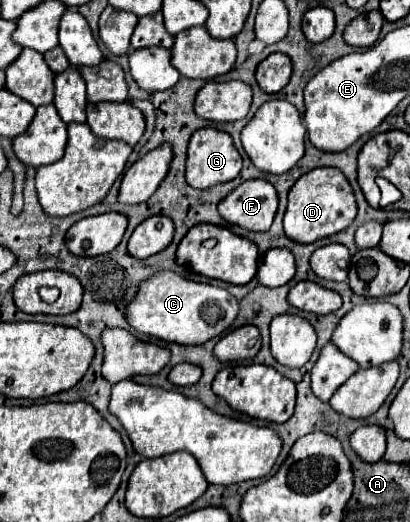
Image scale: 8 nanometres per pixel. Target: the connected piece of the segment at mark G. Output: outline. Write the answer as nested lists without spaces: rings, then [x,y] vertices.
[[[199,129],[193,133],[189,141],[189,153],[187,153],[187,183],[195,189],[209,189],[221,183],[227,183],[235,179],[241,171],[241,155],[233,145],[233,139],[229,133],[221,129]]]

